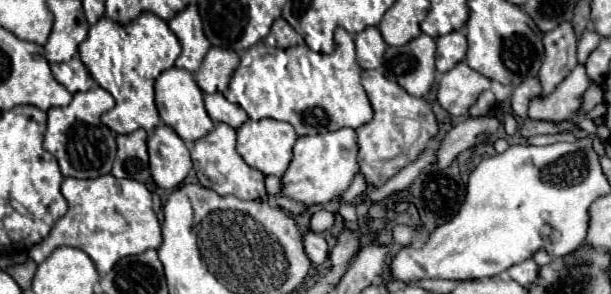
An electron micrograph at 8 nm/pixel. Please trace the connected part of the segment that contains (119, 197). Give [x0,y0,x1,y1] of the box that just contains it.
[28,175,162,277]

